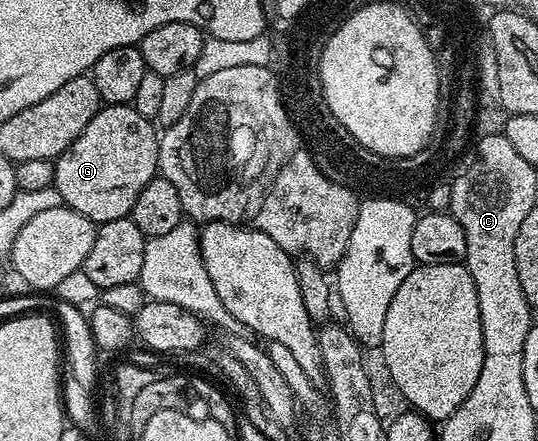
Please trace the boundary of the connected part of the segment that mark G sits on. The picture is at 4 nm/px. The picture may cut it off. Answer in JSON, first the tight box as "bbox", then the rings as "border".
{"bbox":[53,104,159,225],"border":[[[107,104],[98,109],[98,113],[92,118],[92,122],[88,122],[88,126],[84,126],[84,130],[80,134],[80,138],[76,138],[76,142],[72,142],[72,146],[68,146],[68,150],[64,150],[64,154],[60,154],[54,161],[54,183],[53,191],[58,191],[58,196],[65,207],[76,210],[80,214],[84,214],[84,218],[94,221],[95,225],[104,222],[112,222],[116,218],[124,218],[130,215],[130,211],[136,206],[136,198],[140,198],[140,190],[144,190],[144,186],[148,186],[148,182],[152,182],[152,178],[159,175],[158,171],[158,138],[159,133],[154,132],[155,125],[151,123],[147,117],[136,114],[136,110],[130,104]]]}

